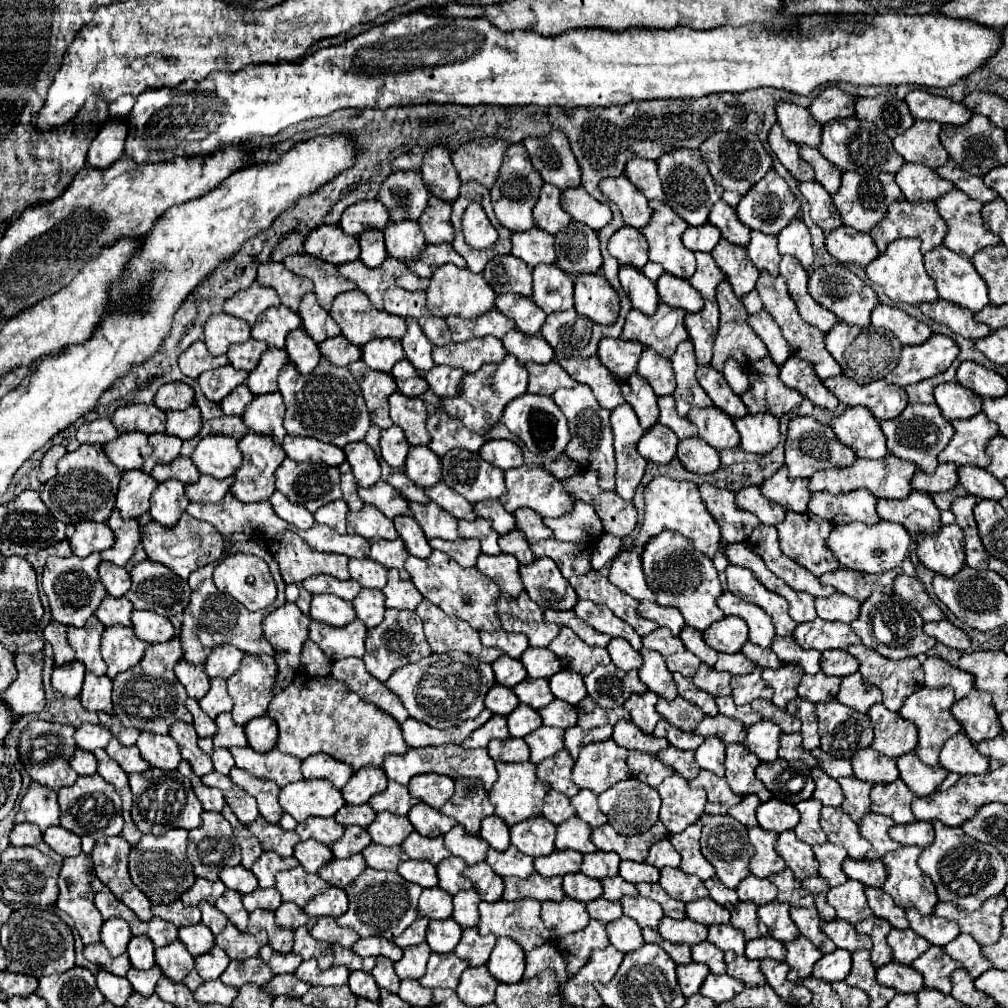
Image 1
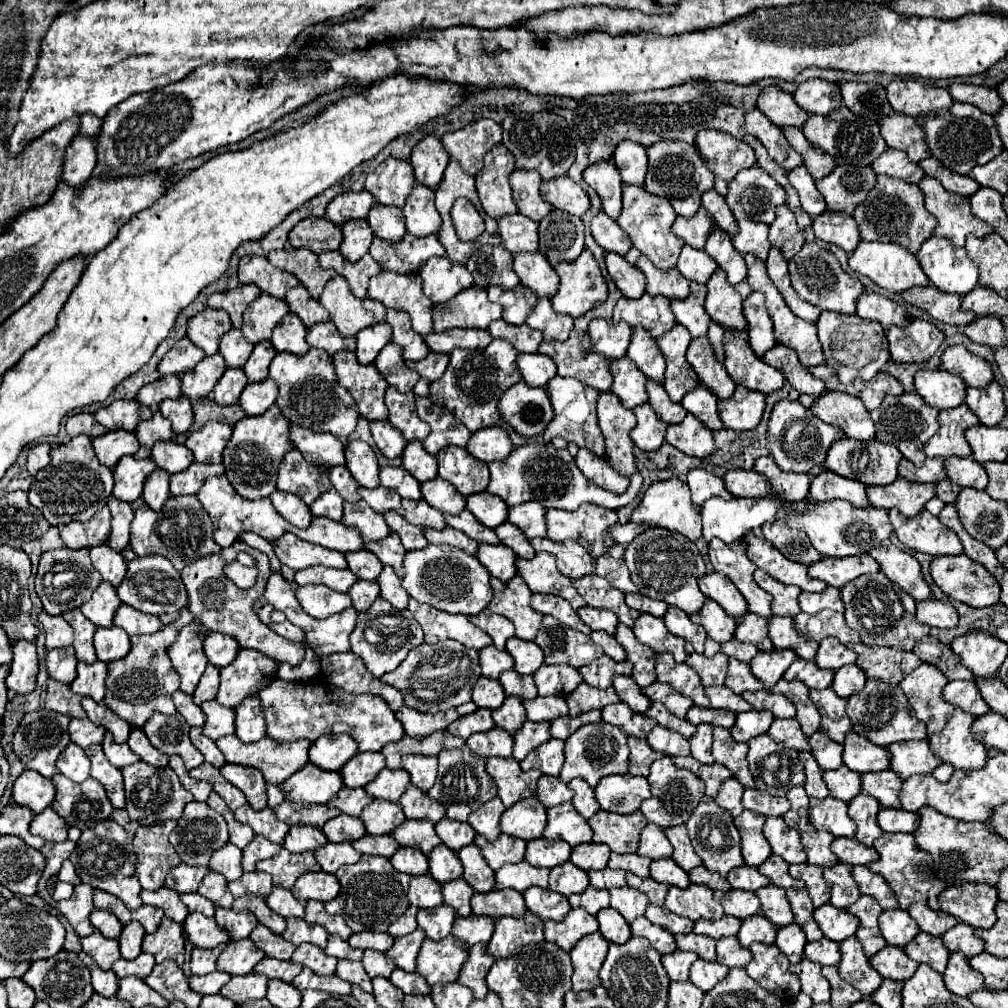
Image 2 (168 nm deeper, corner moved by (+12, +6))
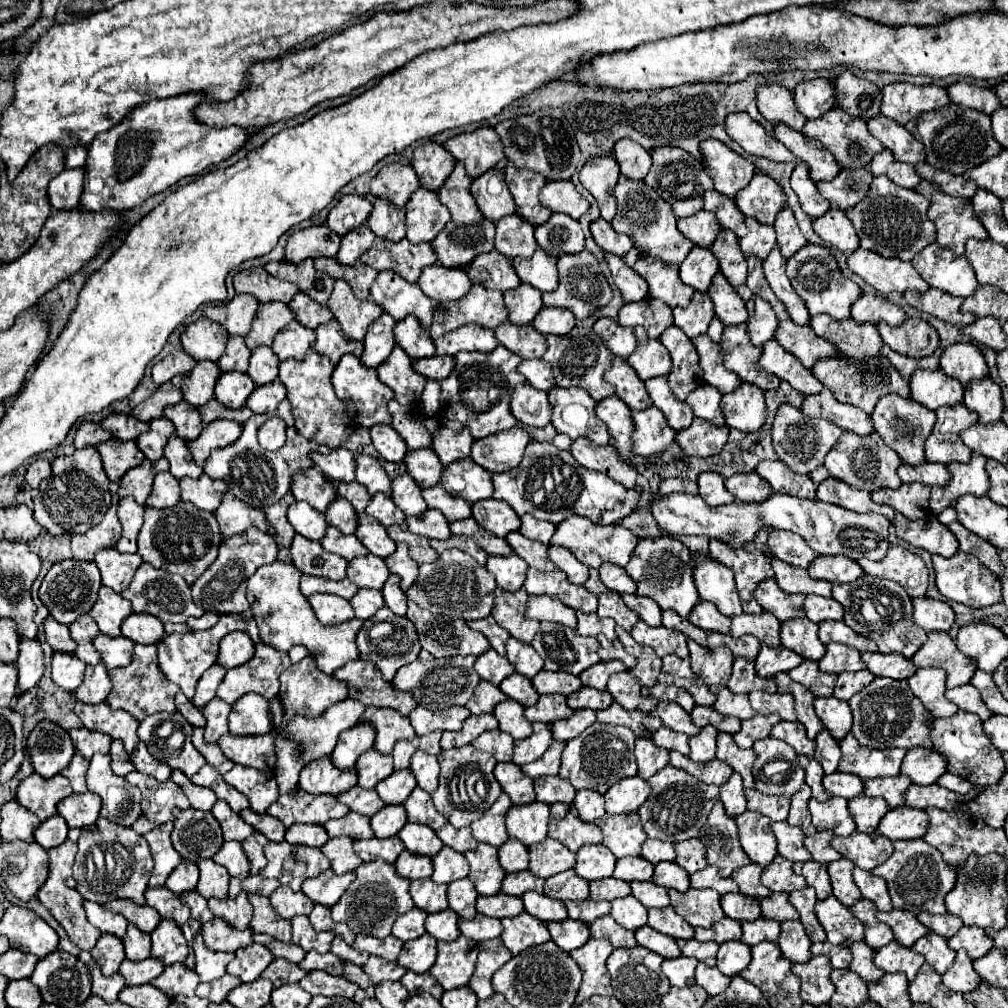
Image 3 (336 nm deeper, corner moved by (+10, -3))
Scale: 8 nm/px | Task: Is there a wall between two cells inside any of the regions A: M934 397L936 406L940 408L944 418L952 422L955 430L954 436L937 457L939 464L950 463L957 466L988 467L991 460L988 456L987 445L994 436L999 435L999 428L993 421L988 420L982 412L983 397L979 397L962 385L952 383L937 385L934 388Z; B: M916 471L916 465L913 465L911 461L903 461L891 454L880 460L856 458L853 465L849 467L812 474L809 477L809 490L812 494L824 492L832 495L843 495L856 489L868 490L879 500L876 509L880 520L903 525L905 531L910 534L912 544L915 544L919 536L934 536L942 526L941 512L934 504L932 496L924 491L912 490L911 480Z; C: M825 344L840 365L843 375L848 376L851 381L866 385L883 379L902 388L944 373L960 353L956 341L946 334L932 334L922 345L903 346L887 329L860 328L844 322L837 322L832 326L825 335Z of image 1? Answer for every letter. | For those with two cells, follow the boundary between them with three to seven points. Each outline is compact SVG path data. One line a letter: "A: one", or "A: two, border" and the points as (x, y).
A: two, border (981, 412), (969, 418), (959, 418), (952, 422)
B: two, border (912, 492), (900, 499), (881, 498), (879, 500)
C: two, border (902, 345), (895, 366), (882, 378)

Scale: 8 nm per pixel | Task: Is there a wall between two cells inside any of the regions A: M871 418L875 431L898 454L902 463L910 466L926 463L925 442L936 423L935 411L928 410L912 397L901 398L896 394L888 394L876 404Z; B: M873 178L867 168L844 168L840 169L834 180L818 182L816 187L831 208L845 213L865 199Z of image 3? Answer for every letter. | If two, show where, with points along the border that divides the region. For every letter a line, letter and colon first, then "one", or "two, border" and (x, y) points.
A: one
B: one

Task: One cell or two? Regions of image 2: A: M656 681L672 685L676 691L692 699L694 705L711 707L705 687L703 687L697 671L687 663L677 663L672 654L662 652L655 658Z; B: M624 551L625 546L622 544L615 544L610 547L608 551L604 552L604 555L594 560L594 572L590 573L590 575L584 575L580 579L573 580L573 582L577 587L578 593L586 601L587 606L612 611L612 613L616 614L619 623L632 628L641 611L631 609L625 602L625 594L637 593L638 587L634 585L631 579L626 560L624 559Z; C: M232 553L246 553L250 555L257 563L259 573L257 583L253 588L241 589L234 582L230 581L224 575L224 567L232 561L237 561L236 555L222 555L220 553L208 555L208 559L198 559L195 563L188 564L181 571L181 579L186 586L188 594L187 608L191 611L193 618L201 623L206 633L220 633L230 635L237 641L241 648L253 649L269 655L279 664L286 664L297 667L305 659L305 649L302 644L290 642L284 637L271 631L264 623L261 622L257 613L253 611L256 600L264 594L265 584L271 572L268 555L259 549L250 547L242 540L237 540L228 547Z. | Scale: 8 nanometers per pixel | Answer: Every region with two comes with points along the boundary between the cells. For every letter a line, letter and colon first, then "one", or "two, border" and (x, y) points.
A: one
B: two, border (594, 570), (609, 582), (624, 594)
C: one

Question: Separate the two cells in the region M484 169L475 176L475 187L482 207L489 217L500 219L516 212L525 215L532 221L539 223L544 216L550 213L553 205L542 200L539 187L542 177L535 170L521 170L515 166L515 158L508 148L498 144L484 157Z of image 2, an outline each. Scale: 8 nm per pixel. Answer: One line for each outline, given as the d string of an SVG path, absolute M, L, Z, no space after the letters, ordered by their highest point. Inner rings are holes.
M498 144L483 162L484 169L475 176L475 187L485 213L497 220L518 212L509 183L509 175L517 169L514 155Z
M517 168L509 175L510 188L518 212L536 223L553 209L553 205L542 200L540 196L539 187L542 181L540 173L535 170L525 171Z

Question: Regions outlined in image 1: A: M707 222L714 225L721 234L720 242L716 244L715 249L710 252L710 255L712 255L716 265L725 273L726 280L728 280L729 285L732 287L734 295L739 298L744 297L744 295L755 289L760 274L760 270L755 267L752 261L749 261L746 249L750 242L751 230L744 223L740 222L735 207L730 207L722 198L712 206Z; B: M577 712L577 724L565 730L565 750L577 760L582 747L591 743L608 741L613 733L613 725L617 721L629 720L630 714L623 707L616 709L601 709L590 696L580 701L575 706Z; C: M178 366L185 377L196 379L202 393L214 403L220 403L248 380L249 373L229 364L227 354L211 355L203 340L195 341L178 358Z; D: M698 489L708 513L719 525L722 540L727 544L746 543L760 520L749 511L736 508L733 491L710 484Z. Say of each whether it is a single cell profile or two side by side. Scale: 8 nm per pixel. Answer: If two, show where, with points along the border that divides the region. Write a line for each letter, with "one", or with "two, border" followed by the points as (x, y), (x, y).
A: two, border (721, 238), (725, 238), (731, 244), (745, 247)
B: two, border (576, 724), (585, 729), (604, 724), (612, 726)
C: two, border (228, 364), (205, 370), (197, 379)
D: one

